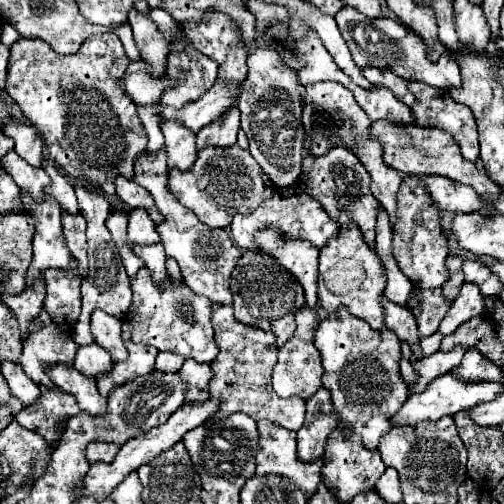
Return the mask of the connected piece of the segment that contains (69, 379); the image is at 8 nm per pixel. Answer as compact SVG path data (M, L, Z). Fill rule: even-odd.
M55 364L55 366L49 366L45 372L49 374L51 382L57 388L75 396L81 410L93 416L101 416L107 412L107 400L99 394L95 378L83 376L73 368L73 364Z

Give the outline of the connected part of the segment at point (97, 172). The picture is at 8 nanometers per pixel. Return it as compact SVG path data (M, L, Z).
M117 34L91 36L85 40L81 50L71 56L57 54L49 44L45 44L45 40L19 38L9 56L5 90L19 104L23 116L39 130L49 150L49 158L71 178L91 180L97 190L107 196L115 194L113 180L117 176L133 178L133 162L147 148L147 132L137 116L137 106L123 86L123 76L129 64L131 60L127 58Z

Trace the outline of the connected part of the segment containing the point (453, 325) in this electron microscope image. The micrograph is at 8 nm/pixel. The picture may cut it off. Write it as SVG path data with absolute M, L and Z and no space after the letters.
M465 282L461 288L461 294L453 300L453 306L449 308L449 312L445 314L439 332L443 334L451 334L453 330L457 330L463 322L471 320L473 316L479 316L485 312L485 296L481 294L481 290L477 288L477 284Z

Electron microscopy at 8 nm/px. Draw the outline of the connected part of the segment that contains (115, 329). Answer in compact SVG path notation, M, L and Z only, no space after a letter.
M95 310L93 318L91 318L91 332L97 344L101 344L103 348L109 350L109 354L113 356L113 362L117 360L125 360L127 350L125 344L121 340L121 320L103 312L103 310Z

